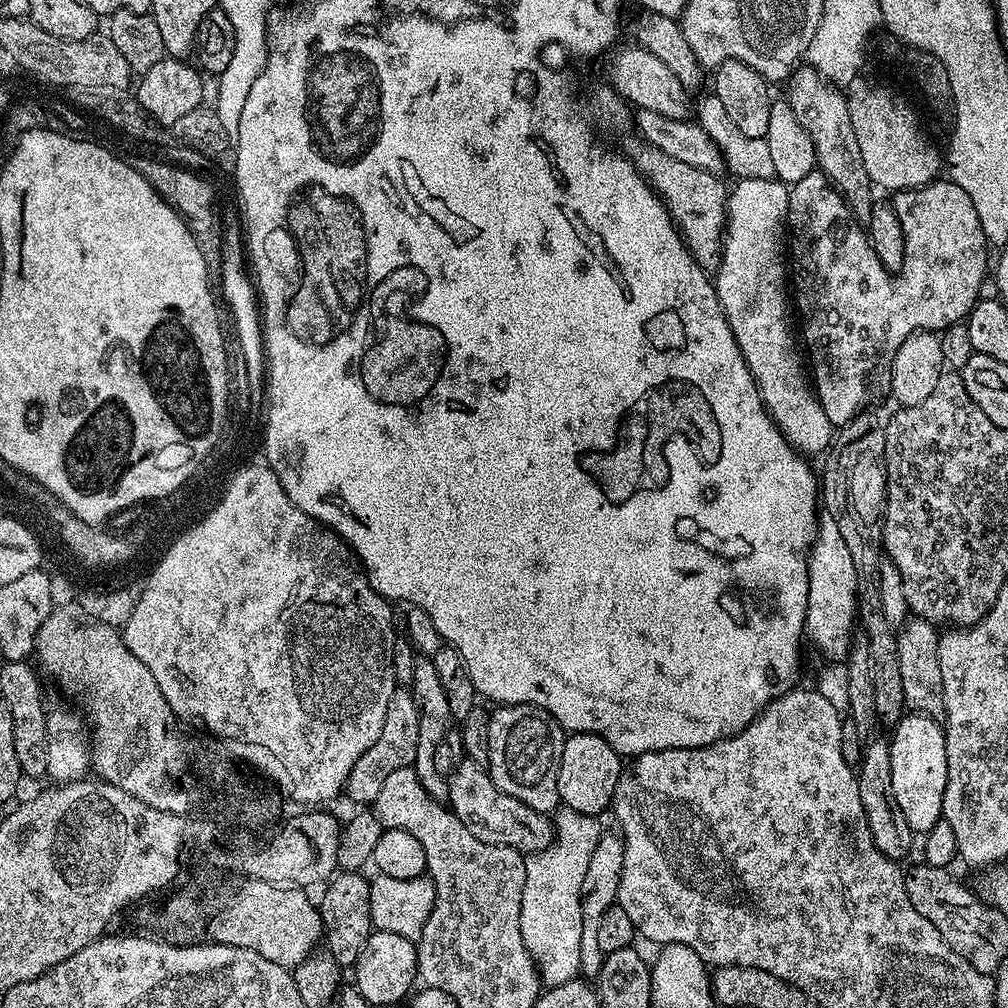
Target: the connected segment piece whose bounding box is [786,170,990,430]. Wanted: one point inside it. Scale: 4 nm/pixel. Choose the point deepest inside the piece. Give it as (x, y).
(856, 314)

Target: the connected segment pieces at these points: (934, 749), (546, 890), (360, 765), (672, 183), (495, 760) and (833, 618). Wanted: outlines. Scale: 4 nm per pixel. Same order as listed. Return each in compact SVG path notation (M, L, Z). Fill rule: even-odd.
M912 712L901 716L900 721L891 729L892 736L888 740L890 746L890 774L894 785L894 799L898 801L898 807L902 810L902 815L906 817L906 822L910 822L910 830L914 834L927 834L931 828L942 819L942 794L946 790L946 738L941 721L935 716L926 716L922 712Z
M561 807L554 816L551 846L531 853L525 859L526 882L522 886L520 933L544 988L562 986L562 982L570 982L581 975L578 946L582 942L582 882L602 835L600 822L597 817Z
M397 687L390 698L390 706L386 706L386 722L382 722L382 734L378 734L378 742L354 762L354 770L350 770L348 780L344 783L344 792L356 806L372 806L378 796L382 784L394 770L402 770L415 765L418 754L418 706L414 706L414 698L407 687Z
M644 146L634 156L636 169L640 175L652 185L656 195L668 207L668 213L680 230L694 262L702 266L702 270L714 274L720 269L720 259L724 253L724 229L728 219L728 193L715 172L698 170L694 166L686 166L686 162L678 162L678 158L670 158L662 154L662 150Z
M506 704L497 707L488 717L488 764L486 771L500 792L526 802L545 814L557 811L558 766L562 762L562 746L566 733L546 710L533 704Z
M828 513L817 521L815 542L808 558L808 602L805 633L811 636L827 663L845 663L851 651L852 626L858 620L859 600L856 597L857 575L846 542L838 524Z

